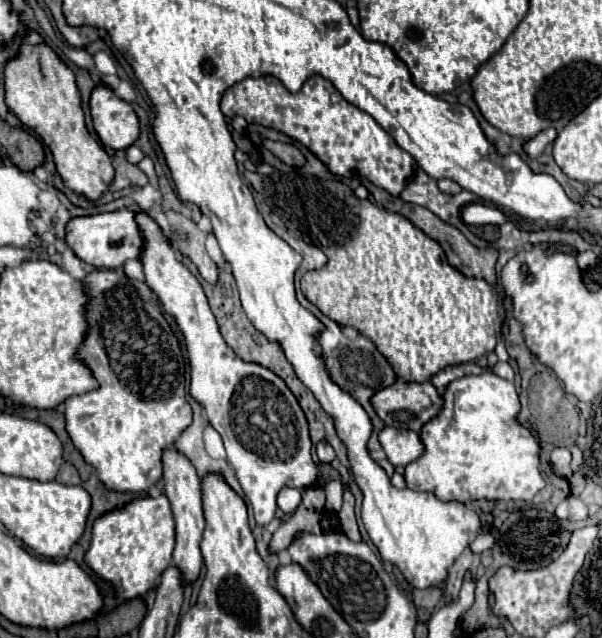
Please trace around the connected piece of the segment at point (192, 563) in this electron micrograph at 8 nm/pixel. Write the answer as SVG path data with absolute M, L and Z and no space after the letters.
M174 446L164 450L162 462L164 462L164 492L166 492L166 498L170 500L172 516L176 522L176 546L172 552L172 560L182 574L184 586L188 586L196 582L196 578L200 576L200 568L202 568L202 554L200 554L200 540L204 532L202 486L200 486L200 478L196 476L196 470L192 468L192 464L188 464L188 460L184 460L184 456L180 456L180 452L176 452Z

